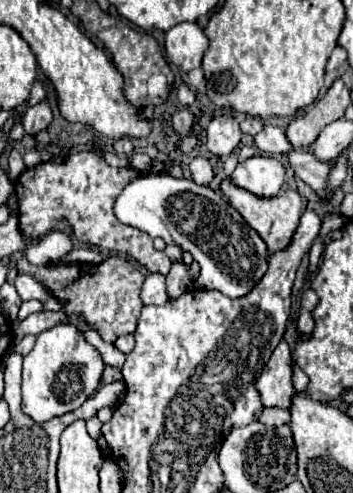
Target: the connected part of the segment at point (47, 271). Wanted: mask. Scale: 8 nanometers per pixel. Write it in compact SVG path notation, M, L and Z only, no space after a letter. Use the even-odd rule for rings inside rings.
M108 257L100 265L48 265L36 267L26 259L18 261L20 273L34 275L40 283L44 283L52 295L66 303L66 313L82 313L88 323L100 333L106 343L114 343L120 335L128 335L136 331L136 323L142 311L140 289L144 283L144 275L124 257Z

